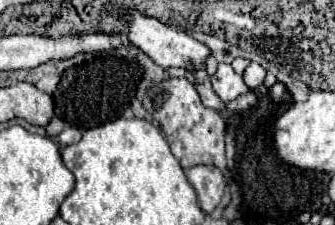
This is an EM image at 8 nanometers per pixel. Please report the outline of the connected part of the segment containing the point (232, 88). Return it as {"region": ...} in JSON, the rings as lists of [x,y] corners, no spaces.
{"region":[[[219,64],[215,76],[211,76],[211,84],[223,102],[231,102],[237,96],[249,92],[249,86],[245,84],[243,76],[235,74],[235,70],[229,64]]]}

